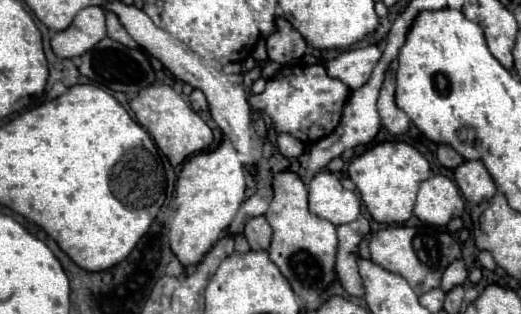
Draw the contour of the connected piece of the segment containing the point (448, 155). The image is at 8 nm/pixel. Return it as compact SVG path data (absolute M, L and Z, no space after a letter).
M440 144L438 146L438 160L440 160L440 164L442 166L446 166L446 168L456 168L464 158L452 148L452 146L448 146L448 144Z

